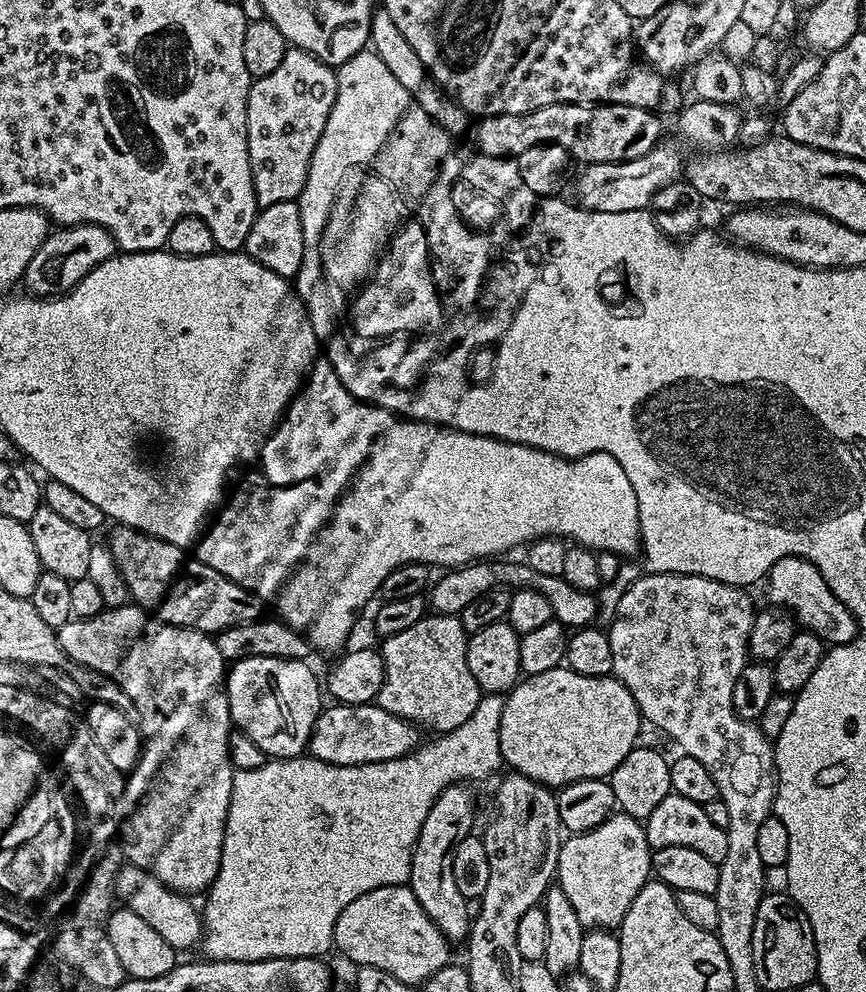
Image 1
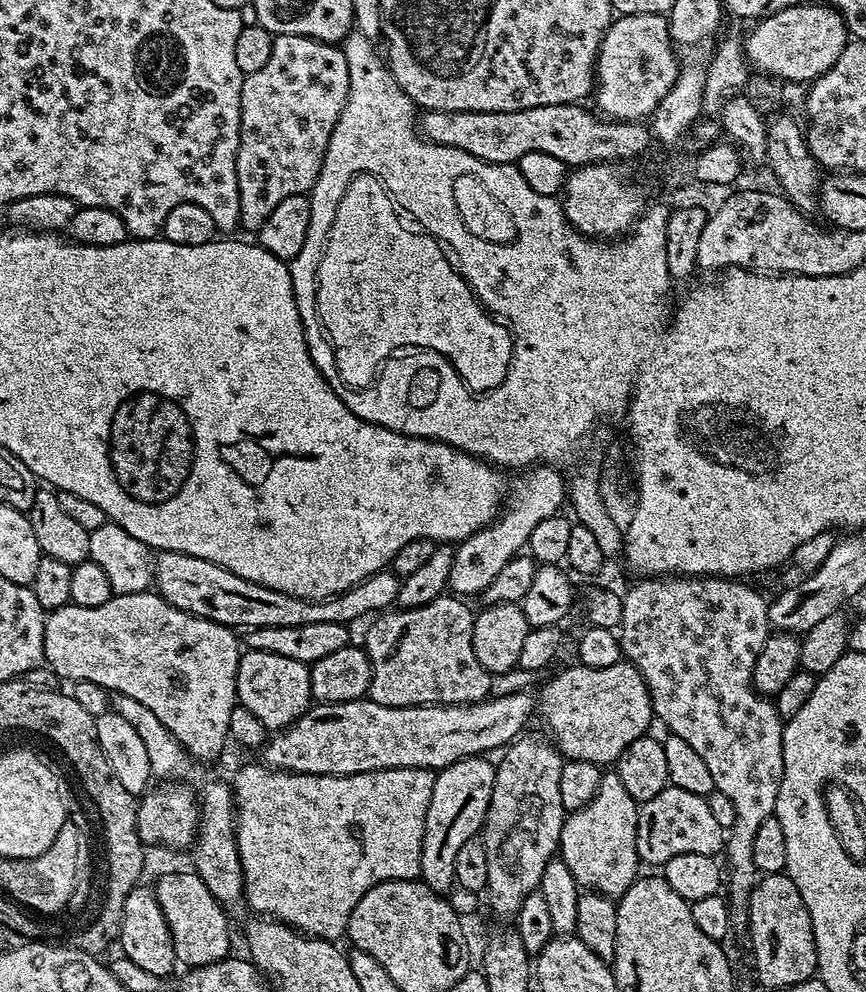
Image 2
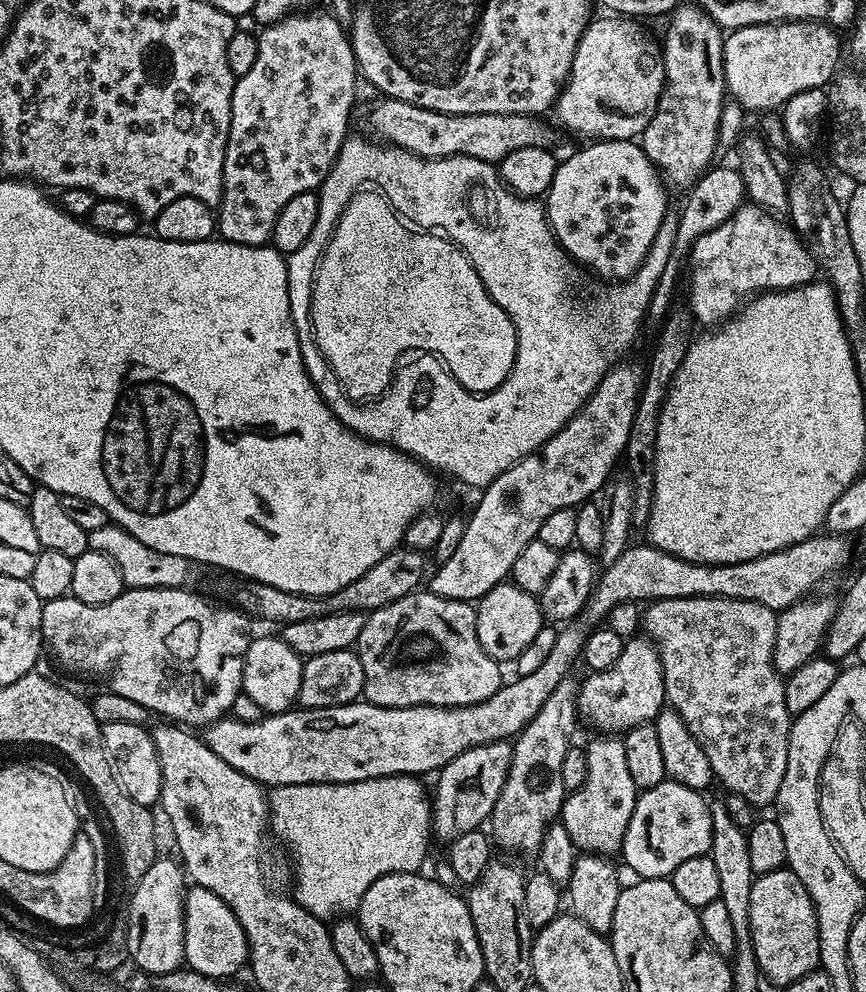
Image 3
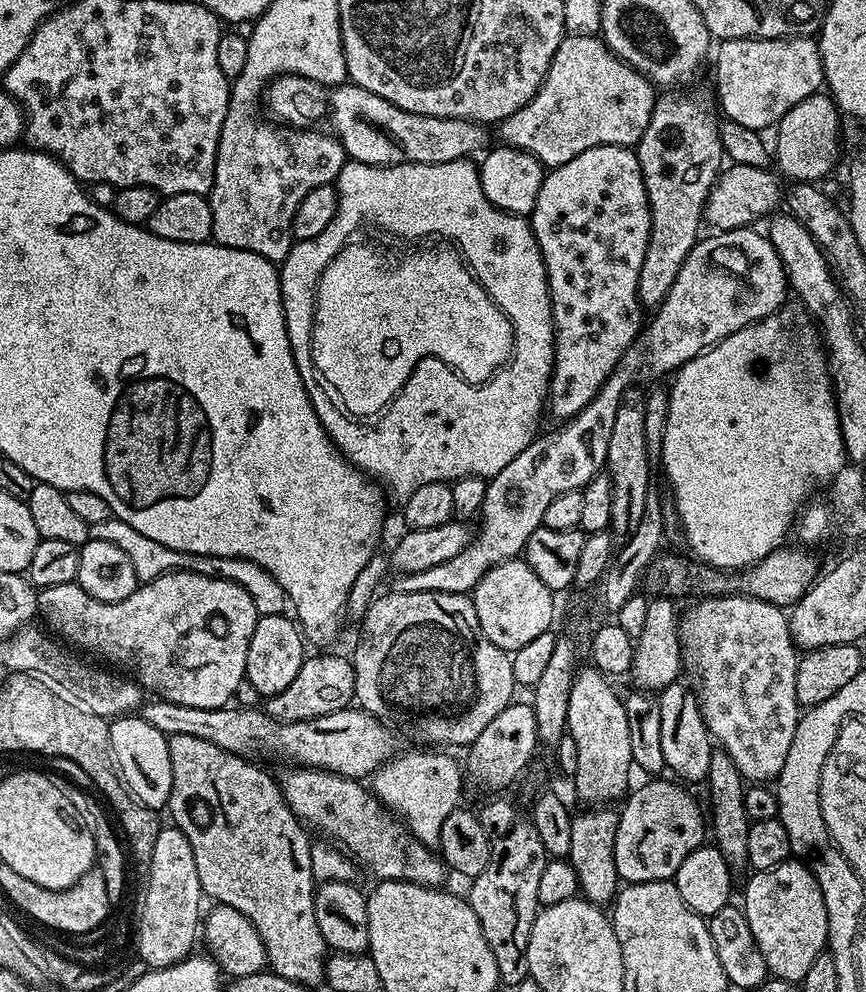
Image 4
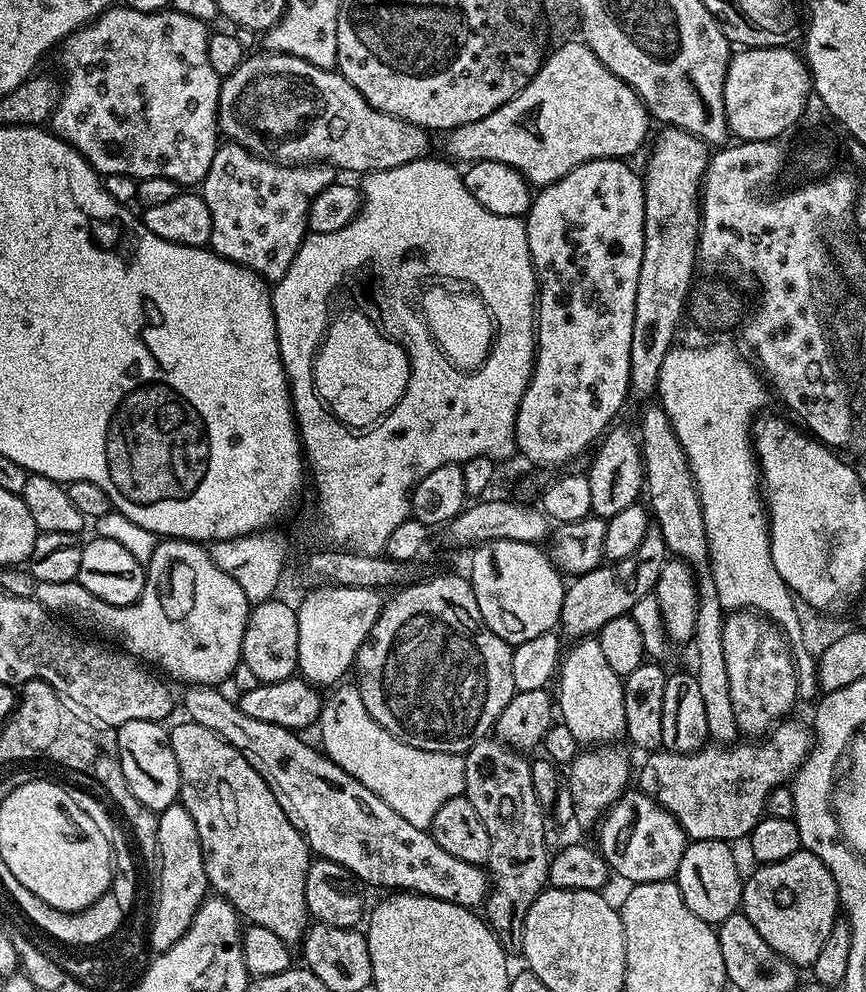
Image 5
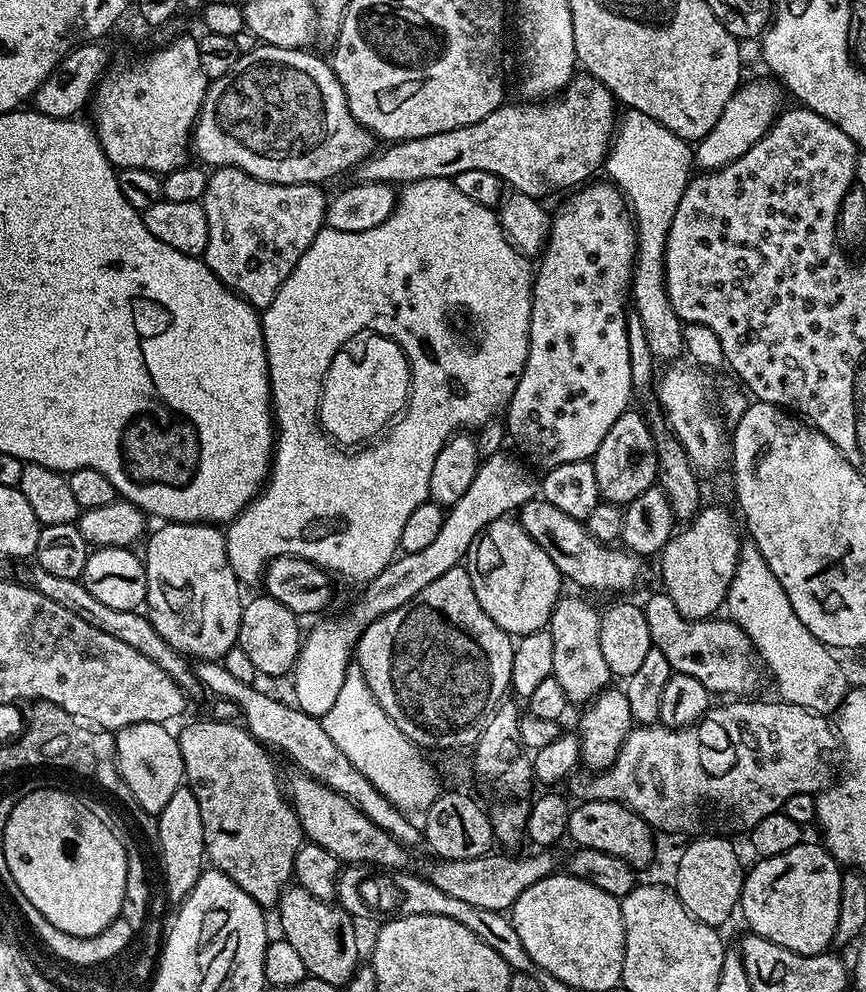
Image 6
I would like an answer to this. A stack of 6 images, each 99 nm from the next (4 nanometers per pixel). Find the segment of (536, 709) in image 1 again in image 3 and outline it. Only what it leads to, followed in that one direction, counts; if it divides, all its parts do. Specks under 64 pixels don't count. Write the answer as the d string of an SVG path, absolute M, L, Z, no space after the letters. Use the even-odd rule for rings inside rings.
M643 635L625 639L622 658L610 670L592 672L589 677L581 683L576 706L579 715L600 728L596 730L601 733L623 734L640 724L651 724L666 706L662 662L656 645Z

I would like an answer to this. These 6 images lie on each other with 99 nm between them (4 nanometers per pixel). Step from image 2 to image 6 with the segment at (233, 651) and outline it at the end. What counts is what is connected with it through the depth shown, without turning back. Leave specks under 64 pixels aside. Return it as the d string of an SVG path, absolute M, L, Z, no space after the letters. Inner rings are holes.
M164 522L161 528L149 535L148 549L142 552L144 569L148 575L147 611L154 630L166 638L166 642L177 652L196 660L223 661L224 655L237 647L236 639L240 629L241 581L236 570L226 558L224 532L211 524L174 524Z

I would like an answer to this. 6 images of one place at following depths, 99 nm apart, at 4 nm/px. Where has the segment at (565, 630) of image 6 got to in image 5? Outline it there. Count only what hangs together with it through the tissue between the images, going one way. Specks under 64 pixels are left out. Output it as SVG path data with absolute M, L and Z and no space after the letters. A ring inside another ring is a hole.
M577 639L572 649L563 653L558 669L558 716L574 734L577 745L599 746L619 741L626 726L624 681L606 663L599 639Z

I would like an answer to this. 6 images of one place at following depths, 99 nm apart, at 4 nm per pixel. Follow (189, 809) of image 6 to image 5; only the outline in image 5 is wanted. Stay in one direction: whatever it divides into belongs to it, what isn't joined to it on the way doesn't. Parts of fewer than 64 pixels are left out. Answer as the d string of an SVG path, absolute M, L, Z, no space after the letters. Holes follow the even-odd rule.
M177 802L158 813L156 851L160 864L160 885L156 888L156 909L150 912L146 944L153 953L159 954L170 950L170 946L186 934L194 914L210 892L198 826L194 826L194 818L190 818L190 810L186 810L183 804Z

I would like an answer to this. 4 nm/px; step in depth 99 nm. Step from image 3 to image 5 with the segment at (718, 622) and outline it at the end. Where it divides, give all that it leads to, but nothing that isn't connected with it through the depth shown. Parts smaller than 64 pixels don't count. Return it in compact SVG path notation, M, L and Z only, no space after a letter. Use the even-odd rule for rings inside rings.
M736 610L724 617L722 651L729 678L730 702L739 731L748 738L763 738L782 720L789 719L792 707L798 703L796 666L785 635L771 620L751 611Z

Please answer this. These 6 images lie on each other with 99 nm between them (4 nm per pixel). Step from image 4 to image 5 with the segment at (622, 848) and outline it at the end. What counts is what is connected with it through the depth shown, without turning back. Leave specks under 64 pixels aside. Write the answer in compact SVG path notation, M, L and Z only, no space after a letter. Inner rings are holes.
M629 790L621 796L620 801L600 821L599 832L598 851L600 855L608 863L609 869L615 875L617 872L622 879L628 880L629 885L673 879L678 870L678 862L682 862L682 854L688 849L690 843L688 835L678 826L676 819L658 802L654 802L645 792L639 790Z

